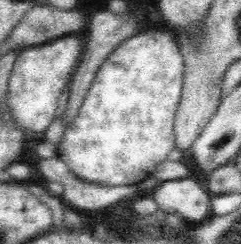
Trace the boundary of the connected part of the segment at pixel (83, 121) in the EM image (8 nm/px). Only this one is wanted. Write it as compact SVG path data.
M150 29L122 41L100 65L84 96L84 103L64 131L56 157L64 161L76 177L98 185L127 186L152 176L158 164L167 159L168 153L176 150L174 120L181 100L184 69L185 61L172 29Z

